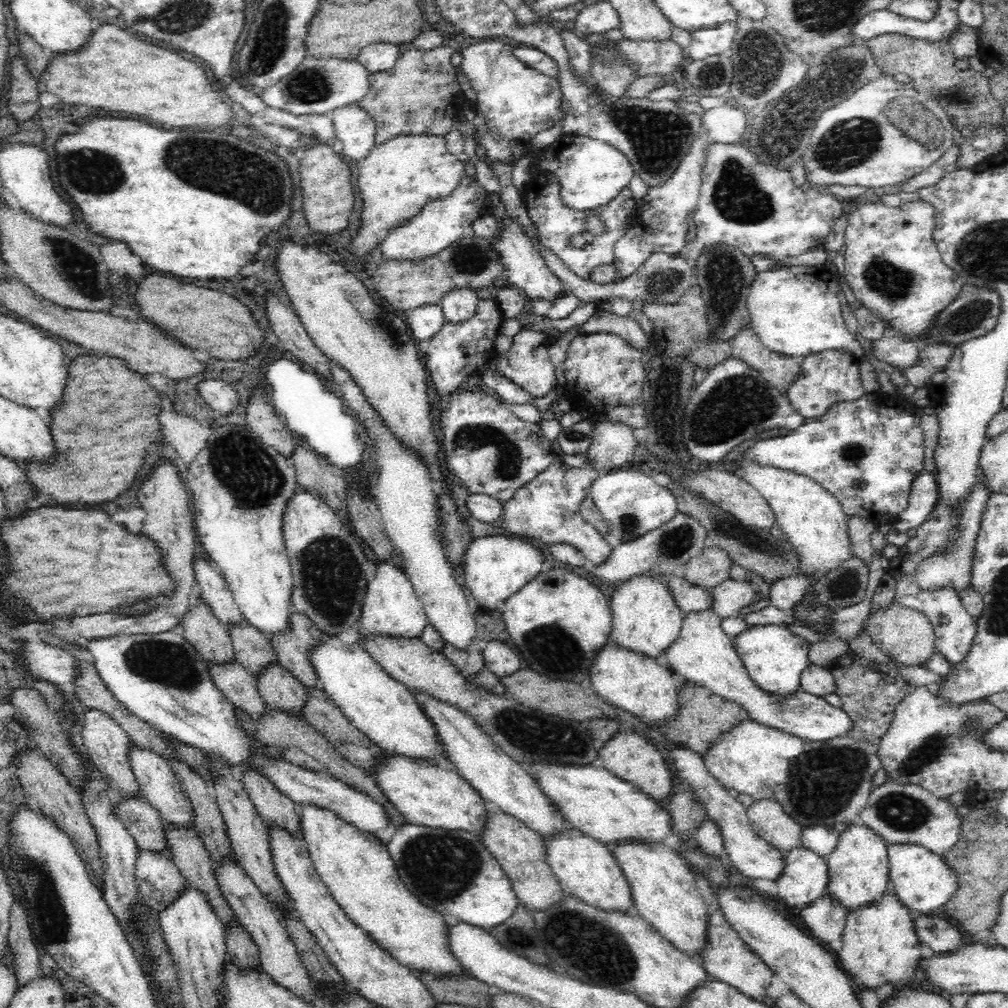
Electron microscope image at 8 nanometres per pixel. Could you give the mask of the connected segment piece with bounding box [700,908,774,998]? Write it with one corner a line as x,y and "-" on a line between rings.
716,909
708,916
708,934
710,945
700,962
710,973
710,978
727,982
748,997
764,996
766,988
772,982
774,969
740,937
738,931
728,922
722,909

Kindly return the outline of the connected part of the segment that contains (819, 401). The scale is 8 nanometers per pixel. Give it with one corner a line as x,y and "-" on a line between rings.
824,350
800,360
802,374
786,394
796,414
811,419
822,416
840,402
855,402
868,397
860,378
861,358
846,350

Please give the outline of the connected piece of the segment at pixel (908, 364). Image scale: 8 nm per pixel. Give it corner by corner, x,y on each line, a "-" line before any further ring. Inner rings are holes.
885,336
878,342
872,342
872,353
878,360
885,361
894,368
912,368
921,364
921,346
908,342
899,336

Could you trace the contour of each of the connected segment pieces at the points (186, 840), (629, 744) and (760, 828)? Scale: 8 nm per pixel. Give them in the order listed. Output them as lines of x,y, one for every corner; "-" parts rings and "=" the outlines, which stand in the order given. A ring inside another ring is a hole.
167,826
167,836
170,848
170,856
178,871
186,878
189,883
189,888
195,888
204,898
210,903
214,914
218,920
225,926
240,926
238,916
234,913
230,901
222,895
220,884
218,884
217,875
215,874
215,867
210,858
210,854
204,847
203,841
196,834
196,830
178,830
176,827
=
638,732
616,733
616,736
605,742
599,750
599,759
602,760
604,768
612,774
632,783
656,801
672,794
672,778
675,774
672,774
668,760
664,758
663,752
660,752
654,744
647,742
=
755,800
747,807
752,831
776,849
787,852
801,846
803,827
776,800

